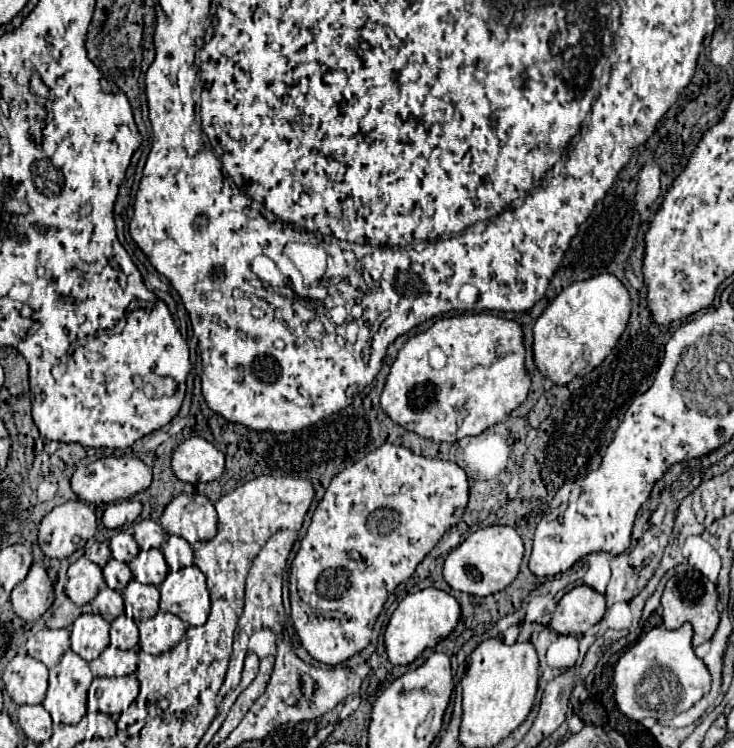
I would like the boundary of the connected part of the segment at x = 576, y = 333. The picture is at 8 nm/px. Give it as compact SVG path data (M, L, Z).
M602 273L584 281L568 285L540 315L534 325L534 361L542 375L552 379L556 385L566 385L574 377L570 367L580 357L580 353L590 355L588 371L598 367L604 357L618 343L630 319L632 299L624 283L612 275Z

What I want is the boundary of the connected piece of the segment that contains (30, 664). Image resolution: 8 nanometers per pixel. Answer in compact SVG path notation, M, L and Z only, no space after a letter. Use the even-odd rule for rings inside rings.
M18 653L8 663L2 679L16 705L36 705L46 697L48 667L26 653Z

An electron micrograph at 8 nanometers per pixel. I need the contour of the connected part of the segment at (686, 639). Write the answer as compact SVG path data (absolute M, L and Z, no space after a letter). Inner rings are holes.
M684 623L676 631L670 631L666 627L654 627L620 657L614 669L614 697L618 709L634 721L642 721L644 717L668 721L698 703L710 691L710 681L710 671L692 649L690 623Z

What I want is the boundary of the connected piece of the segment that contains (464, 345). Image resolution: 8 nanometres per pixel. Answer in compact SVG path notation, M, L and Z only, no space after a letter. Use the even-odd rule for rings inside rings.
M464 313L436 321L424 333L418 333L406 341L398 351L396 361L390 367L380 403L382 409L404 429L418 433L432 441L458 441L468 435L480 435L490 425L506 419L520 403L526 401L530 391L530 375L526 371L524 333L516 321L496 317L492 313ZM430 347L442 347L448 355L448 365L440 371L428 365Z

